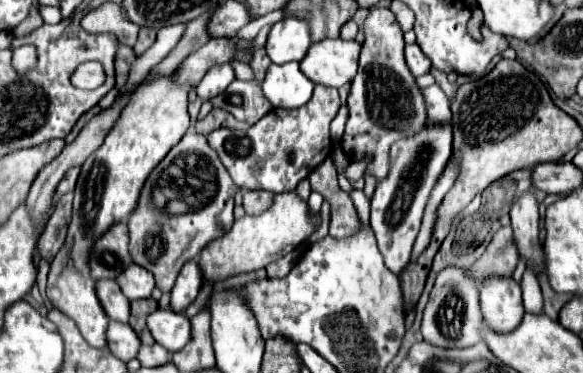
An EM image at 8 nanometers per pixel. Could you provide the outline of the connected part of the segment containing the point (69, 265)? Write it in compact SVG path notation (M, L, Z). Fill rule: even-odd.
M157 77L145 87L139 87L127 107L121 111L119 121L109 131L103 145L81 165L81 173L75 185L73 215L67 227L67 239L51 261L47 297L53 307L57 307L77 323L87 343L97 349L107 347L105 331L109 325L109 317L105 317L101 301L97 301L95 281L91 279L91 249L95 241L105 235L105 231L109 231L111 225L127 219L129 213L133 213L133 209L137 207L137 197L141 195L141 187L145 185L145 179L149 177L153 167L157 167L157 163L161 163L169 149L187 133L191 125L187 113L187 93L189 87L177 87L171 77Z

